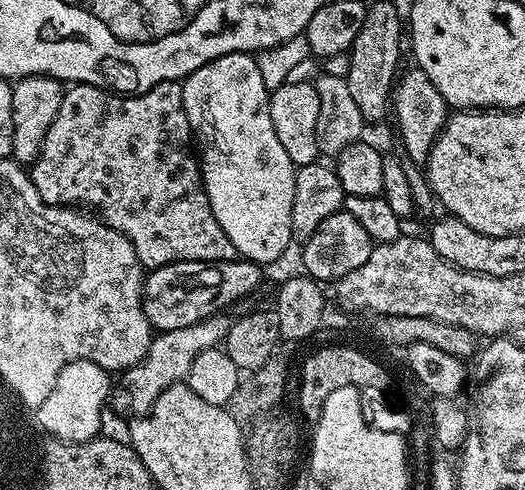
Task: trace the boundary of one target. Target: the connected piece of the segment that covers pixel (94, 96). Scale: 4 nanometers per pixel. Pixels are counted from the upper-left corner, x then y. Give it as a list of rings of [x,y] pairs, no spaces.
[[[162,81],[156,87],[149,89],[147,93],[133,95],[119,95],[104,89],[97,89],[95,85],[74,85],[63,92],[60,111],[56,111],[56,119],[52,119],[52,127],[48,127],[48,135],[44,135],[40,155],[34,164],[29,166],[28,172],[40,199],[44,199],[50,205],[65,205],[67,207],[79,205],[93,211],[106,224],[111,225],[115,231],[122,233],[130,240],[139,263],[147,270],[158,269],[170,261],[235,260],[236,254],[232,247],[232,239],[228,239],[228,235],[224,235],[220,223],[216,223],[216,215],[212,215],[212,207],[208,203],[208,195],[202,185],[202,170],[195,154],[194,157],[190,154],[190,145],[192,149],[192,130],[182,102],[182,81]]]

